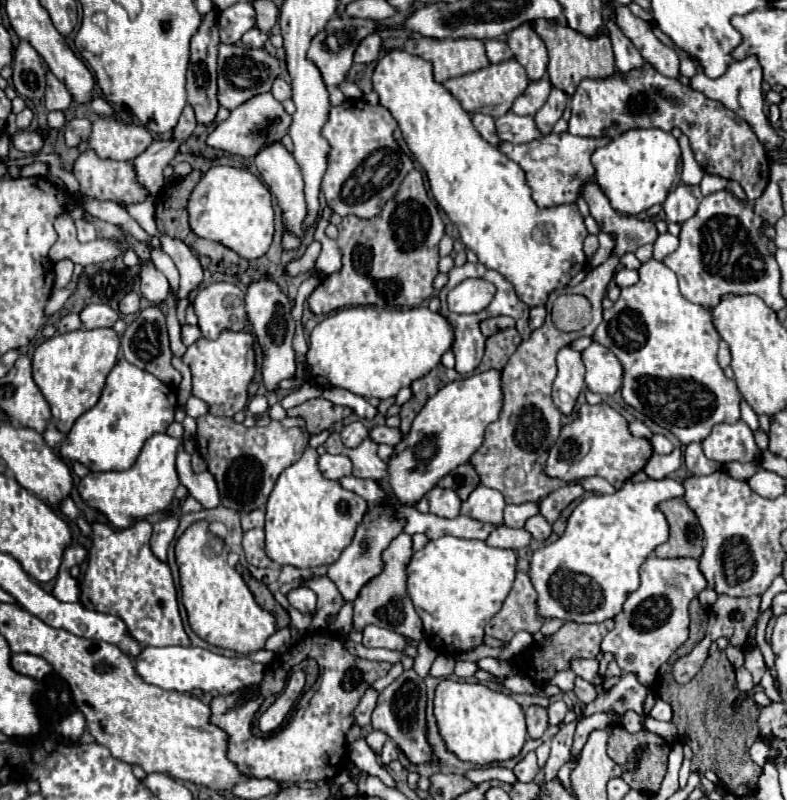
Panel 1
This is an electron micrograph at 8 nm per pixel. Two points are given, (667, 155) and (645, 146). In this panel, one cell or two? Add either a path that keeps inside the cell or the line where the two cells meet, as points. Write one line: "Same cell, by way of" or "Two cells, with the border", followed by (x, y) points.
Same cell, by way of (656, 155)

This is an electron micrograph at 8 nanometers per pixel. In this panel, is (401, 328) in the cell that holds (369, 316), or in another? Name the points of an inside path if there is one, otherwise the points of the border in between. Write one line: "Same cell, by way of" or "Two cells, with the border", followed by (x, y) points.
Same cell, by way of (388, 318)

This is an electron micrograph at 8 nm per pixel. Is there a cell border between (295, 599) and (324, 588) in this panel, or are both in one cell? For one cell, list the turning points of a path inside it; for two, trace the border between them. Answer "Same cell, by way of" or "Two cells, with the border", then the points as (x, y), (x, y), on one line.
Two cells, with the border (300, 586), (308, 587), (309, 589), (311, 589), (311, 591), (315, 592), (316, 611), (314, 613)

